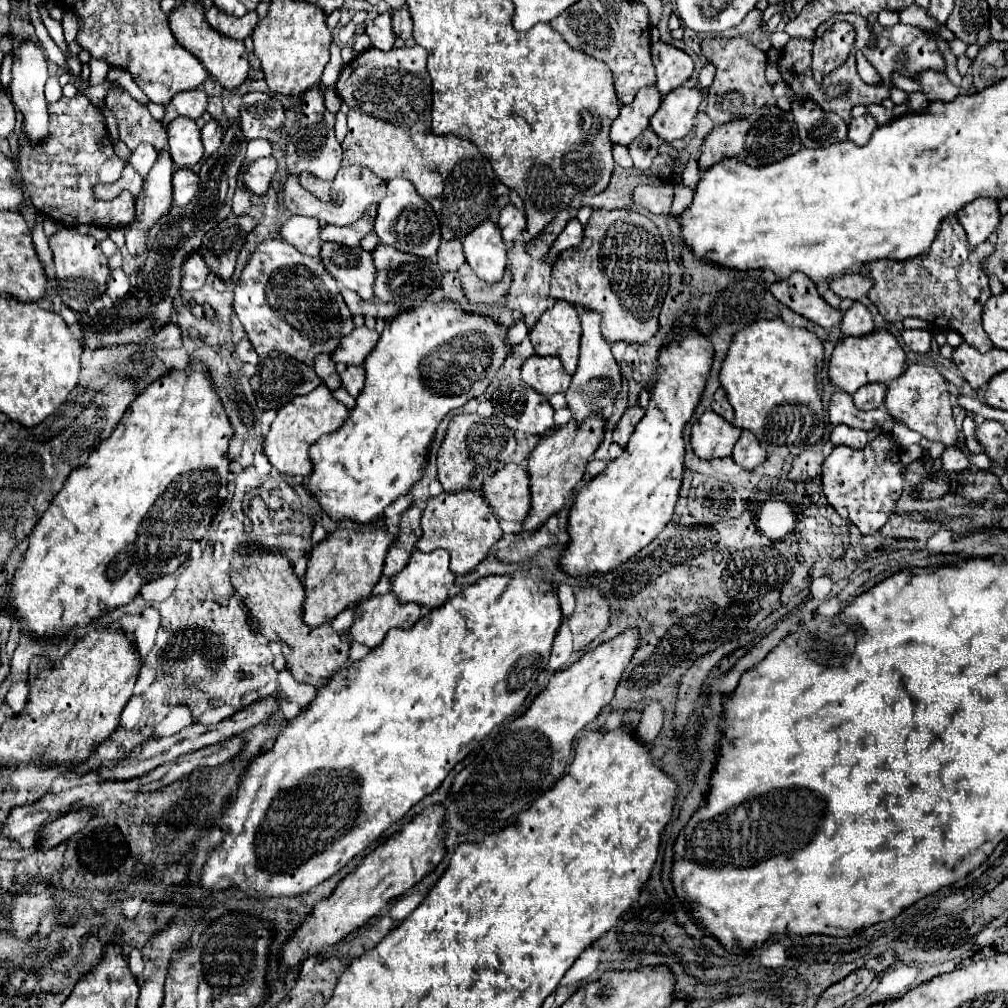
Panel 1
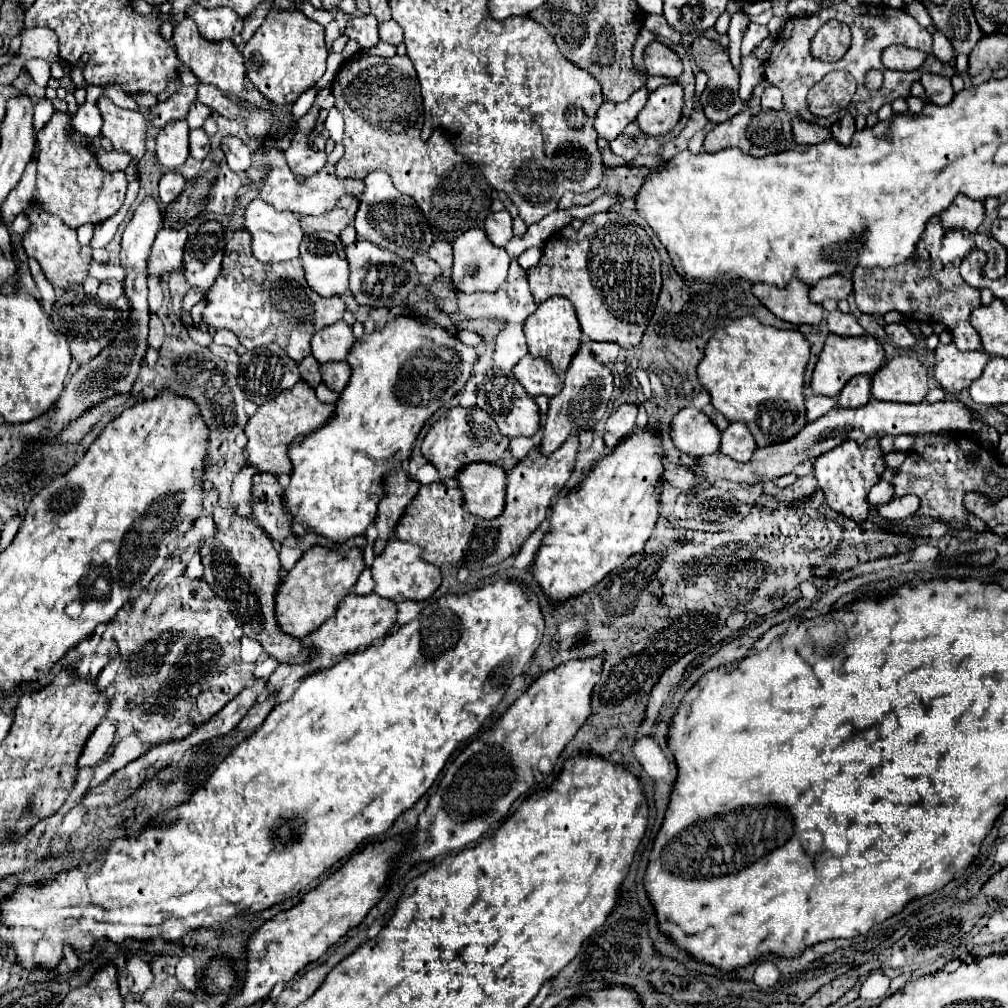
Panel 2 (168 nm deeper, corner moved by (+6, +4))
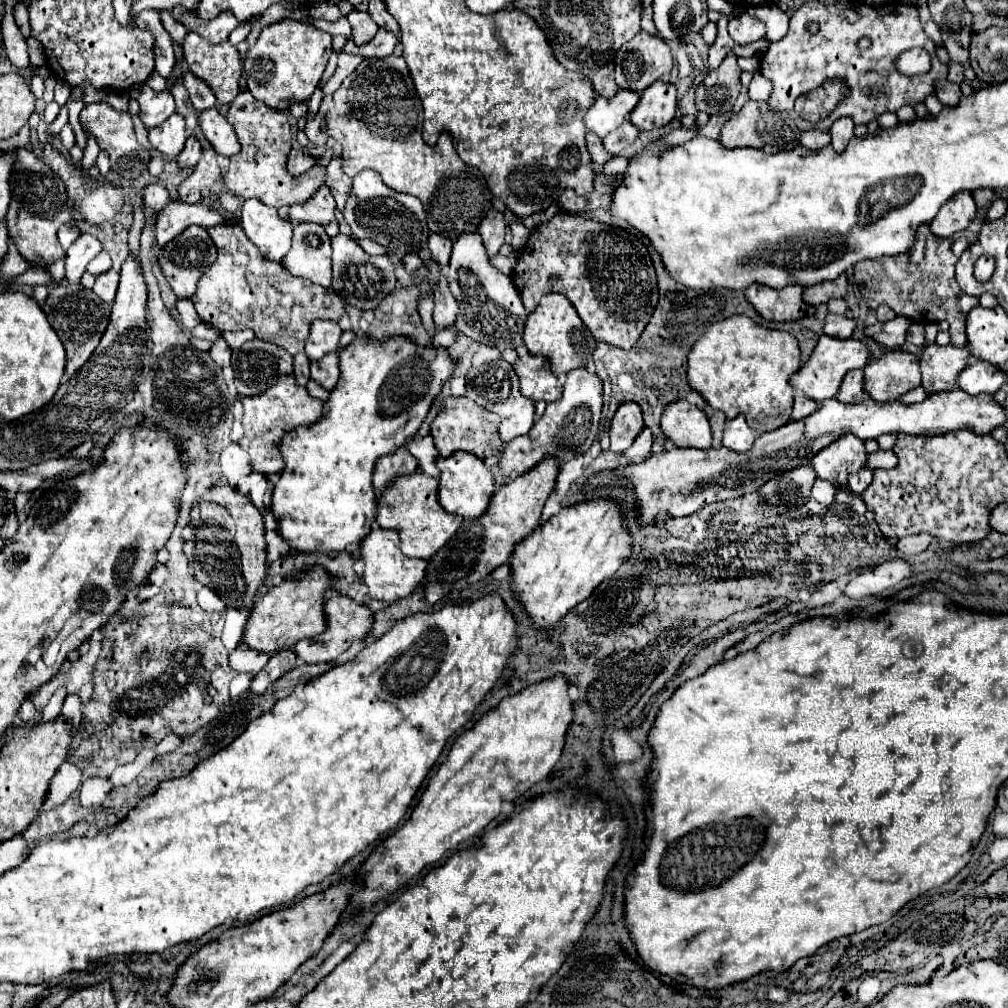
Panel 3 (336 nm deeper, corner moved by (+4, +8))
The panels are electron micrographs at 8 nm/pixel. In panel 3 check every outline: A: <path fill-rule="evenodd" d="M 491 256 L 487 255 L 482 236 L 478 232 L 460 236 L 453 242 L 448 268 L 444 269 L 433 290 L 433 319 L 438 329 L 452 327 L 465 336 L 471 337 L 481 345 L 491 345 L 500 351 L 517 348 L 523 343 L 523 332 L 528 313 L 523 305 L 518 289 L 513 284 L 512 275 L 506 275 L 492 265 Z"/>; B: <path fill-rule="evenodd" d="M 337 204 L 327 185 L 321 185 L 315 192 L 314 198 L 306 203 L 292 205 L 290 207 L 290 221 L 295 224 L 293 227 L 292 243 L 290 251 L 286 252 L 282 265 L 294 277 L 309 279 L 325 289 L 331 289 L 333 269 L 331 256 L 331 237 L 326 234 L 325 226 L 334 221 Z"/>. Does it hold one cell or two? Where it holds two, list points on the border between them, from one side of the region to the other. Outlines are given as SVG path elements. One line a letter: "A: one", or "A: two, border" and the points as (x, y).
A: two, border (443, 271), (450, 292), (458, 303), (454, 327)
B: two, border (295, 224), (313, 221), (324, 226)

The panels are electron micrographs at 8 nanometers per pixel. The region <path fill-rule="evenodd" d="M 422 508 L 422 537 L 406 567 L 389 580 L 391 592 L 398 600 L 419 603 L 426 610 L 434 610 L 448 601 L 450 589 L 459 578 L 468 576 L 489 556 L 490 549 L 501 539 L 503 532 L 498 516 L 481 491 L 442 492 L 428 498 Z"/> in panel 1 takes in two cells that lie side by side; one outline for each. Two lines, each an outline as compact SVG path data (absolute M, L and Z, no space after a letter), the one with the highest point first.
M462 490L456 493L442 492L428 498L422 505L422 537L416 548L423 552L446 549L450 553L450 570L455 576L463 578L489 556L490 549L501 539L503 532L490 504L481 491Z
M415 548L414 553L408 563L400 573L390 578L391 592L398 597L401 602L414 602L424 606L426 610L434 610L442 607L448 597L450 589L458 583L459 577L450 570L450 553L446 549L438 548L435 551L423 552Z

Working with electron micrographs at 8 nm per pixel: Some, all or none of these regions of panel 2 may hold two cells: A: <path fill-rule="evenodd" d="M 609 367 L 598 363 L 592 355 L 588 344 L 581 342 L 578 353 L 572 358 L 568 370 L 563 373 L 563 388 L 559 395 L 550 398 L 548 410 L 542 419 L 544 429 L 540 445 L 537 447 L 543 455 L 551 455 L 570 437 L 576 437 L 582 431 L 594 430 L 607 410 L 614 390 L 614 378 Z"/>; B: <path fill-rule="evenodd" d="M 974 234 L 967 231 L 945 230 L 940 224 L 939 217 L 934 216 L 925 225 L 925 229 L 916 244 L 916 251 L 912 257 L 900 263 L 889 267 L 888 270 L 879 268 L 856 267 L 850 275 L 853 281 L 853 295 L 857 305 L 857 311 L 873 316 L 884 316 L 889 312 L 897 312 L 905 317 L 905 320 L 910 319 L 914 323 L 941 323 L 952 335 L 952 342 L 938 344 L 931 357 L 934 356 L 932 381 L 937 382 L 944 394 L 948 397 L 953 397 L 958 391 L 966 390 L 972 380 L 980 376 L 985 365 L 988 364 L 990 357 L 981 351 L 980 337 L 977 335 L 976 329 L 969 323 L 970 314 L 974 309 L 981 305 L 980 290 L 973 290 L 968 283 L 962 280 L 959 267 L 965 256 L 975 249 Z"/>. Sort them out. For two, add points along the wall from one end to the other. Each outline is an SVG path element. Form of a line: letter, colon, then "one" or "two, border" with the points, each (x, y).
A: one
B: two, border (952, 341), (962, 351), (980, 350)

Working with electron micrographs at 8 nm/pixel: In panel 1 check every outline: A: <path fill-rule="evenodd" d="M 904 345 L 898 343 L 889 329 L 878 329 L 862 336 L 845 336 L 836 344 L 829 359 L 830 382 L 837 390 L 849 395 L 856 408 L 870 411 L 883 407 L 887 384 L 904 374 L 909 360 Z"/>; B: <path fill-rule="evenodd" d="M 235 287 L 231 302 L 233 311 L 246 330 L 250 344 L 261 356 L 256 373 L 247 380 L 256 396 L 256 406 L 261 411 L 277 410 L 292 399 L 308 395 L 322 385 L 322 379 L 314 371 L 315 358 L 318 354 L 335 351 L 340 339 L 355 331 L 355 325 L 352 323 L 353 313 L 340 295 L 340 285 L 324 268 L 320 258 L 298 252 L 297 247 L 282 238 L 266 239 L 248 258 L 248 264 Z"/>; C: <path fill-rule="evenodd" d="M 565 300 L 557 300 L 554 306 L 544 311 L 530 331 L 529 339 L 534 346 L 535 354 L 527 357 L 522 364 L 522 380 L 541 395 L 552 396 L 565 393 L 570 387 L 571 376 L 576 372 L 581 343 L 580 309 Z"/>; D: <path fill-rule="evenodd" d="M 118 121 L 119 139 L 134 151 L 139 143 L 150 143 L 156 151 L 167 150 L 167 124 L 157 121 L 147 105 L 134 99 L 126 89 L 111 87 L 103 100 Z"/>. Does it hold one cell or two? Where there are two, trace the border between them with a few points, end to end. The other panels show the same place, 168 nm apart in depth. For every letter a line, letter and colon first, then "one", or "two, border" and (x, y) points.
A: two, border (886, 384), (883, 382), (870, 382), (852, 395)
B: two, border (261, 356), (277, 350), (292, 356), (298, 361), (313, 366)
C: two, border (535, 354), (555, 356), (570, 376)
D: one

